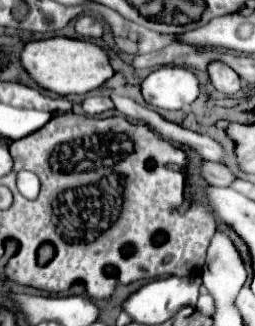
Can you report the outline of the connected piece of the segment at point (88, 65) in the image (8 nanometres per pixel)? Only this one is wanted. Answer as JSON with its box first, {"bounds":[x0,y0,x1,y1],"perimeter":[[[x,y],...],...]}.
{"bounds":[21,36,115,96],"perimeter":[[[61,36],[27,42],[21,52],[21,68],[29,74],[29,78],[35,80],[39,88],[55,92],[57,96],[87,94],[99,88],[105,80],[109,80],[115,74],[109,66],[105,50],[91,44],[89,40],[61,38]]]}

